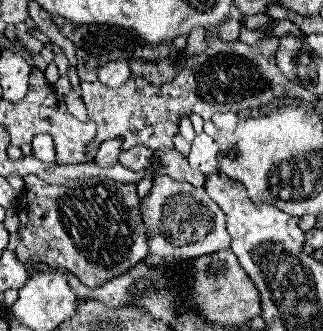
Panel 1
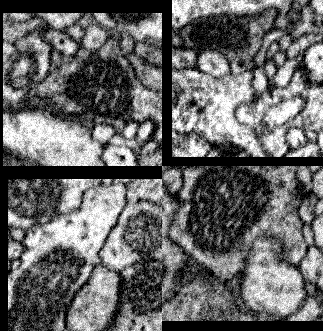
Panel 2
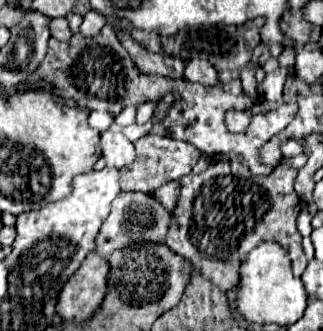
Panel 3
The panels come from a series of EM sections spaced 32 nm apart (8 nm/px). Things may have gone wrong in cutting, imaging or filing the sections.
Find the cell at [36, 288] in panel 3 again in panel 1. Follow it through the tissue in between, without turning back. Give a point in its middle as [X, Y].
[294, 288]

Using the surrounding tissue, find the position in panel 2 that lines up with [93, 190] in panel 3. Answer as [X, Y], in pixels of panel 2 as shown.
[100, 203]

